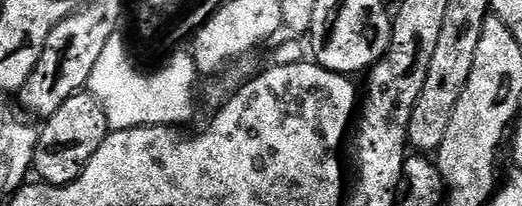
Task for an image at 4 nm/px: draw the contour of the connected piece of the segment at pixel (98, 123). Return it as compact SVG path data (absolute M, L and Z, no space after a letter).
M85 90L75 93L42 125L35 144L32 173L50 186L71 184L83 172L87 160L99 152L99 144L103 144L108 133L106 113L93 94Z

